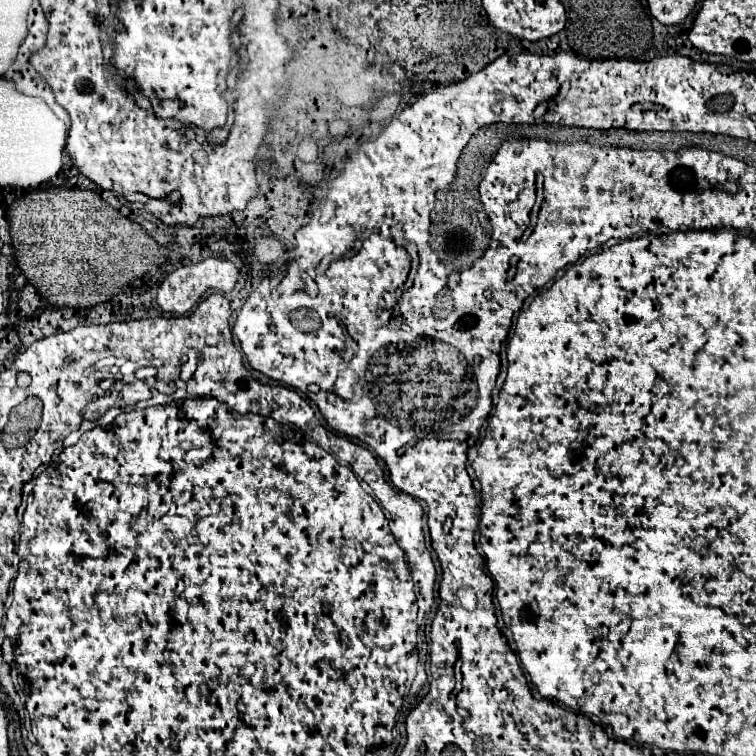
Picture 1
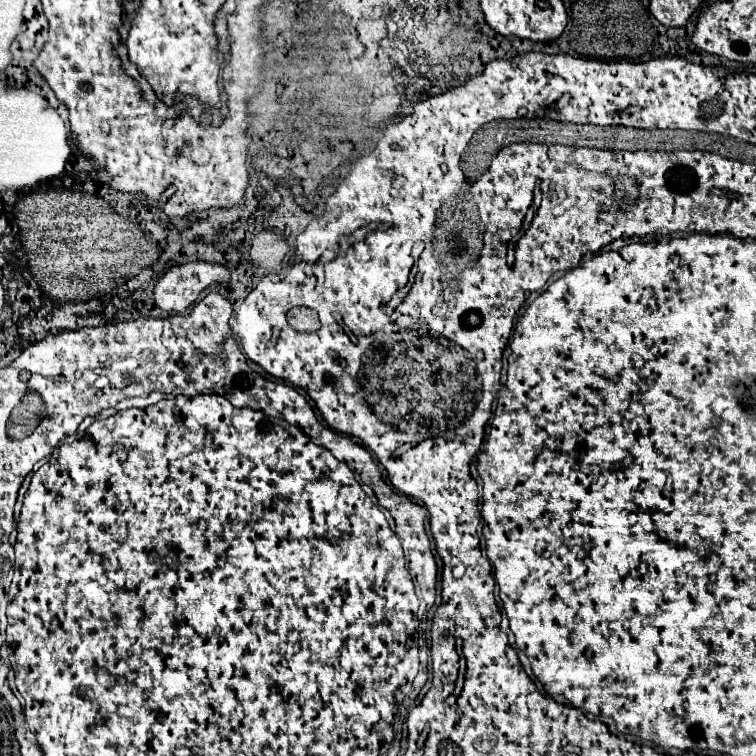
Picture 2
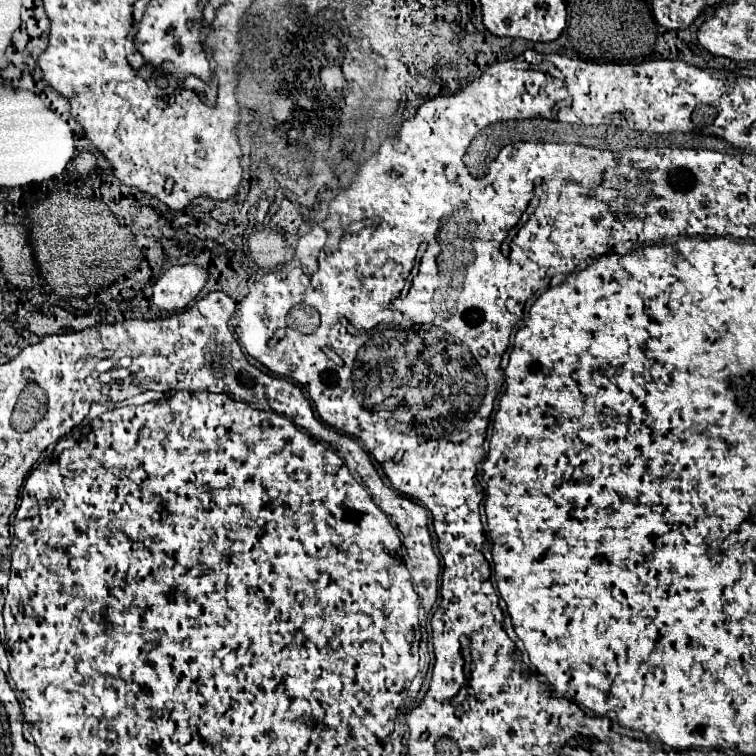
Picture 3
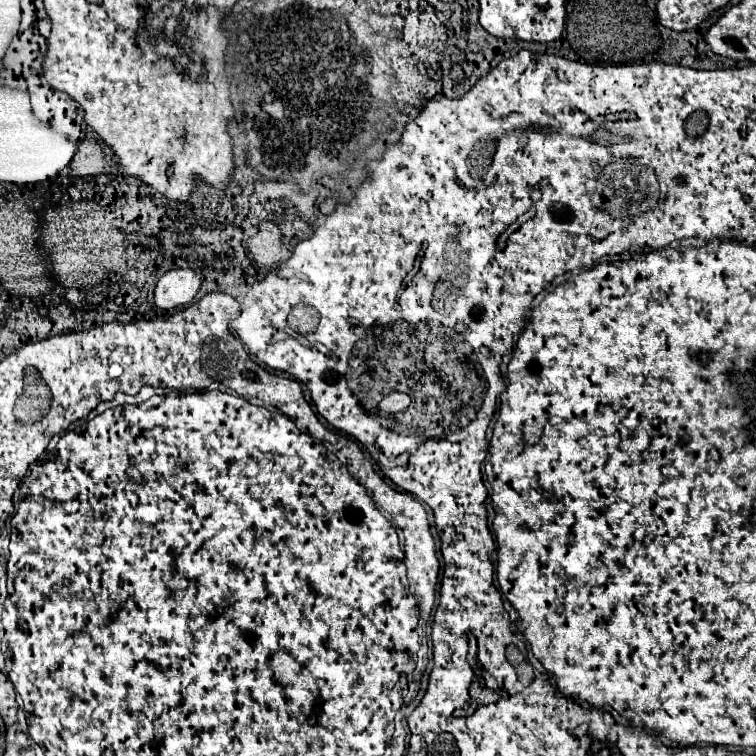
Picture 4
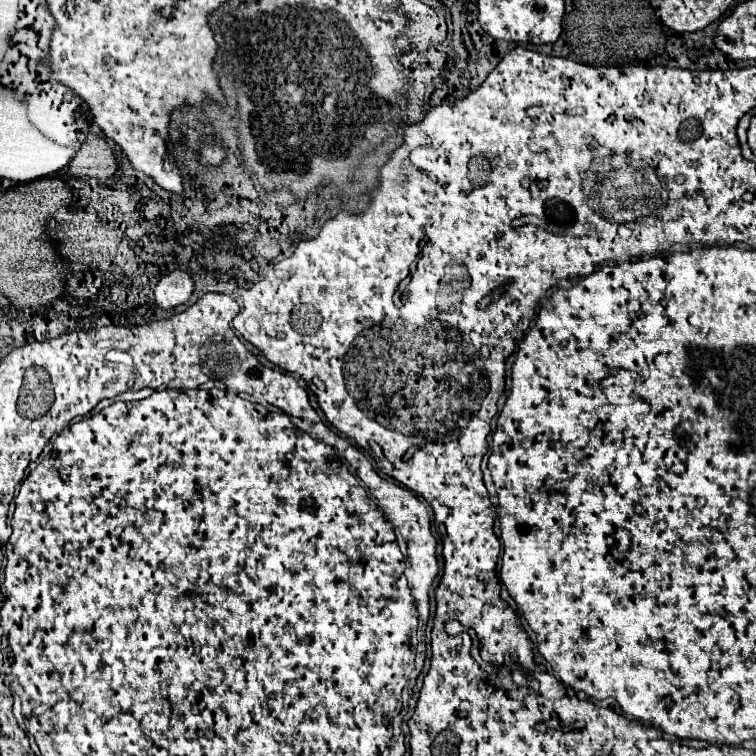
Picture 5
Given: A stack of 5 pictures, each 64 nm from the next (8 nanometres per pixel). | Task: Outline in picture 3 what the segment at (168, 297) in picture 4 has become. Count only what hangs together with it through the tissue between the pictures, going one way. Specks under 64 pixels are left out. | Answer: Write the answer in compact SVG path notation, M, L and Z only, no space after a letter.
M198 264L172 266L156 284L154 284L154 304L160 310L184 310L188 308L198 292L204 288L210 272Z

